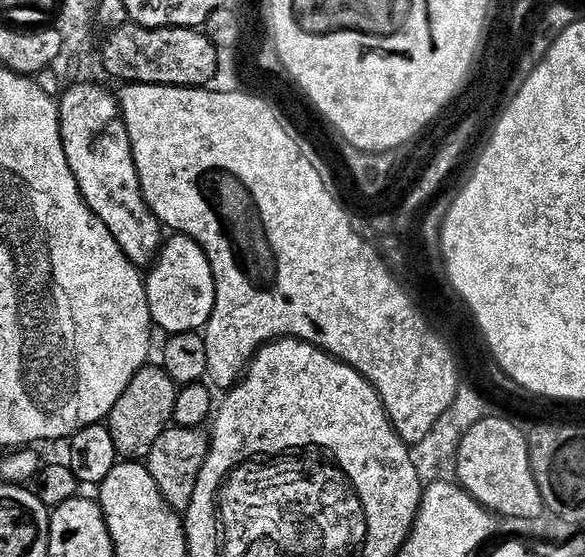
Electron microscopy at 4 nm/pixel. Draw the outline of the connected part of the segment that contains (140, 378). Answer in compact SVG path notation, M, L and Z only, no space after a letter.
M146 364L133 377L131 384L115 404L107 419L111 440L118 455L141 456L153 447L157 437L173 422L173 408L179 391L178 383L167 376L167 372L157 364Z

